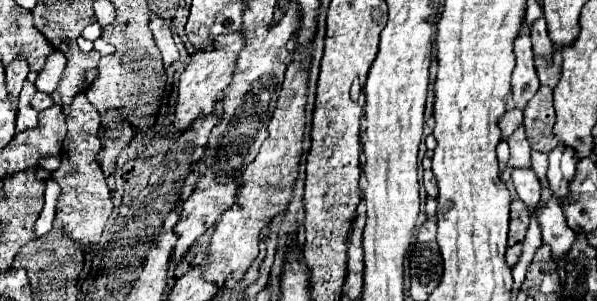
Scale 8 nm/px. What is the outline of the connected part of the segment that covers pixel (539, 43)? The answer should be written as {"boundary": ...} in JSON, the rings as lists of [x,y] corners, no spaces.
{"boundary":[[[539,18],[531,28],[531,40],[533,40],[533,52],[541,58],[553,56],[553,42],[547,34],[547,24],[543,18]]]}

